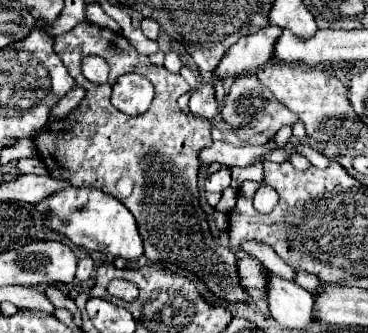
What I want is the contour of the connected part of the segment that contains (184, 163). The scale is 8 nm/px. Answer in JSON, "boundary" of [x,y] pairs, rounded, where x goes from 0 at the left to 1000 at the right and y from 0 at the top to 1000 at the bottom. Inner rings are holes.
{"boundary":[[[234,63],[152,111],[147,159],[174,183],[185,219],[223,255],[234,285],[174,357],[136,357],[92,411],[98,453],[136,532],[185,544],[201,562],[261,562],[321,592],[370,652],[391,724],[391,766],[408,784],[527,820],[598,898],[663,904],[674,886],[652,868],[652,838],[641,832],[641,772],[630,754],[582,730],[560,640],[543,622],[543,453],[576,435],[576,369],[478,315],[478,297],[511,279],[516,255],[489,225],[413,195],[326,99]],[[234,165],[272,165],[299,195],[299,237],[283,255],[255,255],[217,219],[217,183]],[[353,213],[397,225],[424,267],[418,303],[391,345],[337,345],[299,309],[304,249]],[[337,526],[364,544],[348,592],[332,592],[315,568]]]}

